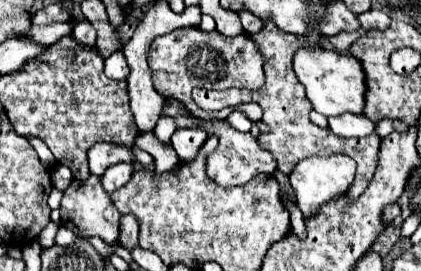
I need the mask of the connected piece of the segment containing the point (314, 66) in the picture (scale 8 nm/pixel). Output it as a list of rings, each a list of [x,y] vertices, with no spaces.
[[[299,47],[293,55],[293,67],[297,79],[303,83],[307,99],[311,101],[313,109],[319,111],[325,117],[341,115],[341,113],[361,113],[363,111],[363,99],[365,99],[365,75],[361,63],[349,55],[339,53],[325,47]]]

